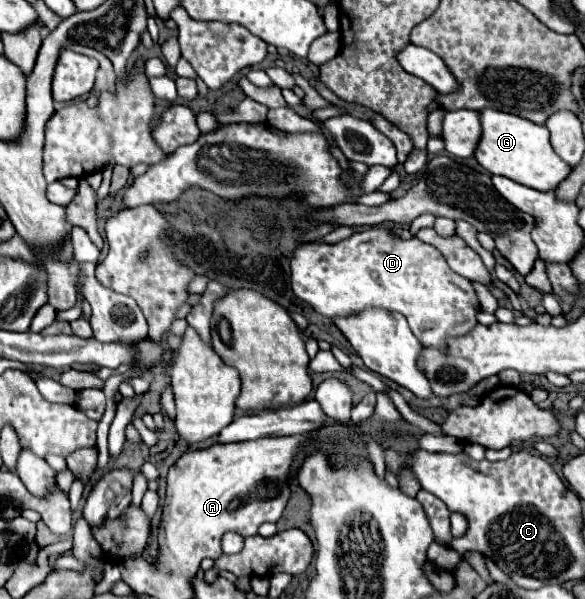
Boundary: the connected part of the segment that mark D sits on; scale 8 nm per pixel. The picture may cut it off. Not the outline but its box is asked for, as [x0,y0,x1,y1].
[291,228,479,350]

